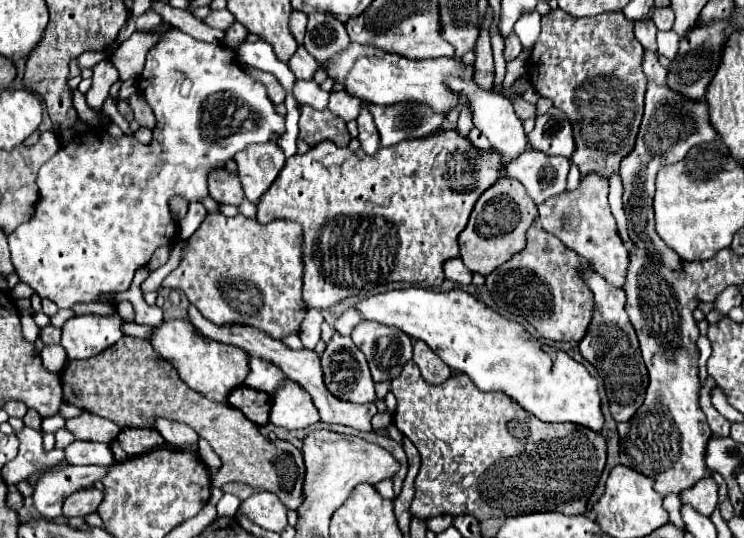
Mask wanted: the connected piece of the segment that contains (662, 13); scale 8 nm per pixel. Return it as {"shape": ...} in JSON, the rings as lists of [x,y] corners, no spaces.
{"shape":[[[663,6],[663,8],[655,8],[655,14],[651,18],[657,26],[657,30],[671,30],[673,28],[673,20],[675,20],[675,14],[673,14],[673,8],[671,6]]]}

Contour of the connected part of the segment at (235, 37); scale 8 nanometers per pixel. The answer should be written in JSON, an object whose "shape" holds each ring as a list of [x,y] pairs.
{"shape":[[[233,22],[233,26],[225,32],[225,40],[223,40],[223,44],[227,44],[227,46],[239,46],[243,40],[245,40],[245,36],[247,36],[247,28],[243,28],[239,22]]]}

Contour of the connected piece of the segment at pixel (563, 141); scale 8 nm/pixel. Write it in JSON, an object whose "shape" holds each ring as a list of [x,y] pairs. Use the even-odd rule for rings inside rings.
{"shape":[[[551,108],[547,114],[539,116],[535,128],[529,132],[529,144],[549,156],[571,156],[575,150],[573,130],[567,122],[563,110]]]}

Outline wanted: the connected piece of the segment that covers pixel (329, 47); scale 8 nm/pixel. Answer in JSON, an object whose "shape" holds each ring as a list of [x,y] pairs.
{"shape":[[[309,14],[303,46],[317,62],[327,62],[351,44],[345,24],[325,14]]]}

